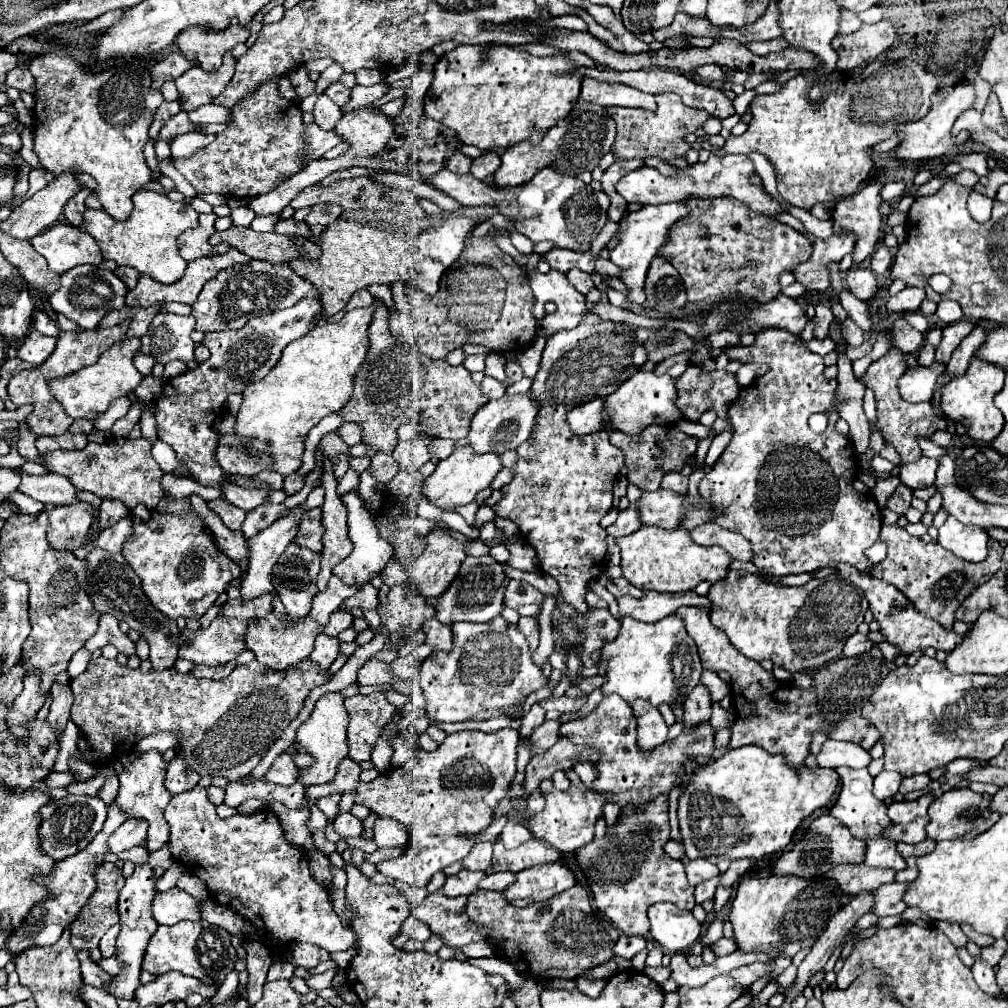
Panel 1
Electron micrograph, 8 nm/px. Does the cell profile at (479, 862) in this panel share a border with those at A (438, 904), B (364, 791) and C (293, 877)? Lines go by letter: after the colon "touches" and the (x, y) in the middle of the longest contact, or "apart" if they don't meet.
A: apart
B: touches (468, 853)
C: apart

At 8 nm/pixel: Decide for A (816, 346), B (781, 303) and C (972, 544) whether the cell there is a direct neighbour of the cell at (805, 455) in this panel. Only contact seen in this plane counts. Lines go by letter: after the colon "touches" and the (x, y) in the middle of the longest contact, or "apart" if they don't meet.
A: touches (807, 348)
B: touches (778, 328)
C: apart

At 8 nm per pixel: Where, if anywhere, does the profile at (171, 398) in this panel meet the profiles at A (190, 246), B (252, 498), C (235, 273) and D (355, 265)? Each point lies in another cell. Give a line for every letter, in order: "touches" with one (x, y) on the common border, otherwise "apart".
A: apart
B: touches (242, 485)
C: touches (258, 316)
D: touches (320, 306)

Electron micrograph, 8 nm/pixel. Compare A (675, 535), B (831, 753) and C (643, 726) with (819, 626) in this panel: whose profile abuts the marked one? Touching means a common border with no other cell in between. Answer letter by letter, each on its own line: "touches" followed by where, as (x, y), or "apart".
A: touches (720, 579)
B: apart
C: apart

